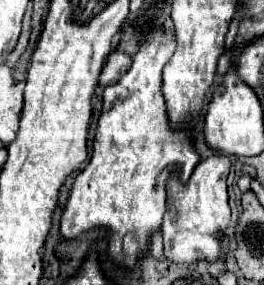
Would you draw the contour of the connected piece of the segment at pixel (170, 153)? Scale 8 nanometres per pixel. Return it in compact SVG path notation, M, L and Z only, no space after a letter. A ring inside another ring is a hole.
M154 28L144 36L140 42L138 52L134 54L130 70L116 82L104 88L104 98L102 98L102 114L98 120L96 136L94 136L94 146L92 146L92 158L88 166L76 176L70 198L66 202L64 214L62 214L62 224L60 224L60 234L62 238L78 238L78 234L94 228L94 226L108 226L110 232L110 256L112 260L124 264L124 266L134 266L138 261L138 255L145 252L150 244L150 234L160 228L162 224L162 214L166 210L166 204L160 204L158 200L158 190L156 190L156 178L160 172L168 166L180 164L180 178L188 180L190 172L200 160L200 154L196 152L194 138L190 134L190 128L172 128L168 120L168 110L162 94L162 68L170 60L176 48L176 38L172 32L166 32L164 28Z

